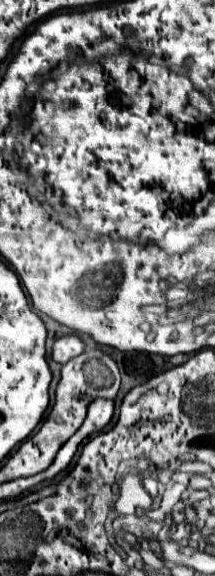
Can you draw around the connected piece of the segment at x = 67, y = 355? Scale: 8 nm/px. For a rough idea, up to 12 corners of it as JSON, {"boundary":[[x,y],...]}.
{"boundary":[[74,334],[52,346],[52,360],[66,364],[84,352],[84,342]]}

